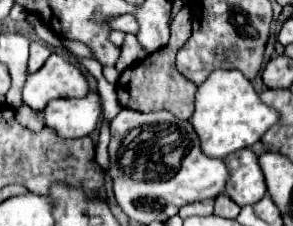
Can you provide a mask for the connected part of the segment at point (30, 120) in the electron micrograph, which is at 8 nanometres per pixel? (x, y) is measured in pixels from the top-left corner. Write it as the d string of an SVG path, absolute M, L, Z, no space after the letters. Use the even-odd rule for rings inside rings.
M26 104L18 108L18 122L20 122L24 128L30 128L30 130L40 130L40 128L44 126L44 124L40 122L40 118L36 118Z

